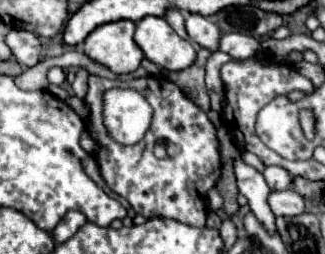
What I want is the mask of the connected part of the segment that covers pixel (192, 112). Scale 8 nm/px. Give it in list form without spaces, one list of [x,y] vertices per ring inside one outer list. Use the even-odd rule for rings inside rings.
[[[91,75],[85,101],[91,109],[89,129],[93,131],[93,137],[101,147],[97,153],[101,175],[111,191],[125,197],[135,213],[143,215],[145,219],[169,217],[193,227],[205,227],[205,195],[211,187],[215,187],[221,175],[219,141],[215,135],[215,127],[205,111],[189,101],[173,81],[153,75],[131,81],[113,81]],[[115,87],[139,91],[153,107],[151,127],[147,129],[145,137],[135,145],[117,143],[103,125],[103,93]]]

